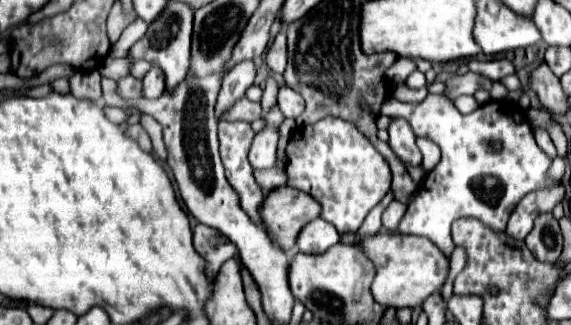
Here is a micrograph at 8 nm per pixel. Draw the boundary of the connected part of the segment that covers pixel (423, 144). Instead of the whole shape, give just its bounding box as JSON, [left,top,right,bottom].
[416,138,440,172]

